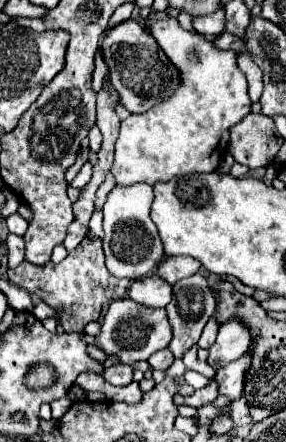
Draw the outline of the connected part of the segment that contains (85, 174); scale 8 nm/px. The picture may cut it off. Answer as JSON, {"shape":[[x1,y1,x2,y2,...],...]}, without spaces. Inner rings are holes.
{"shape":[[87,161,87,163,81,167,81,171,75,175,75,179,73,179,73,183,71,183,71,185,73,185,73,187,77,187,77,189,81,189,89,179,91,179,91,163]]}

